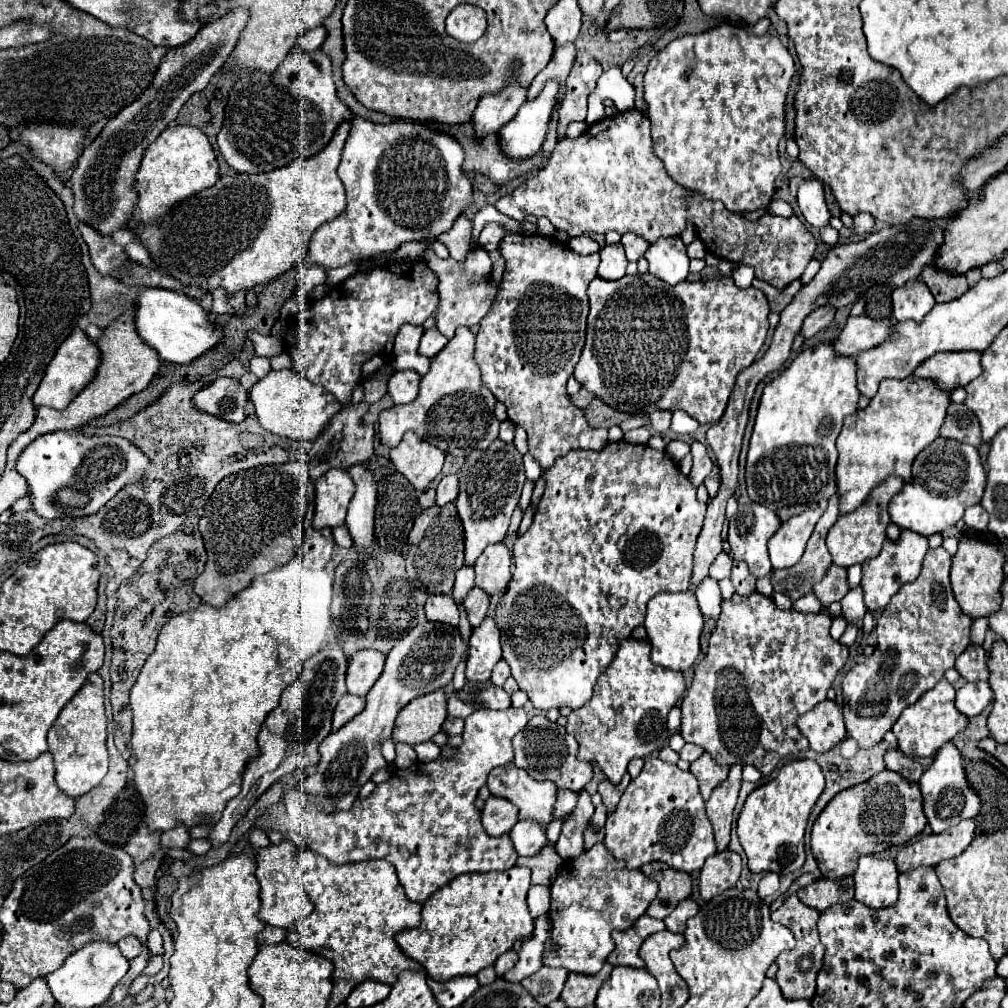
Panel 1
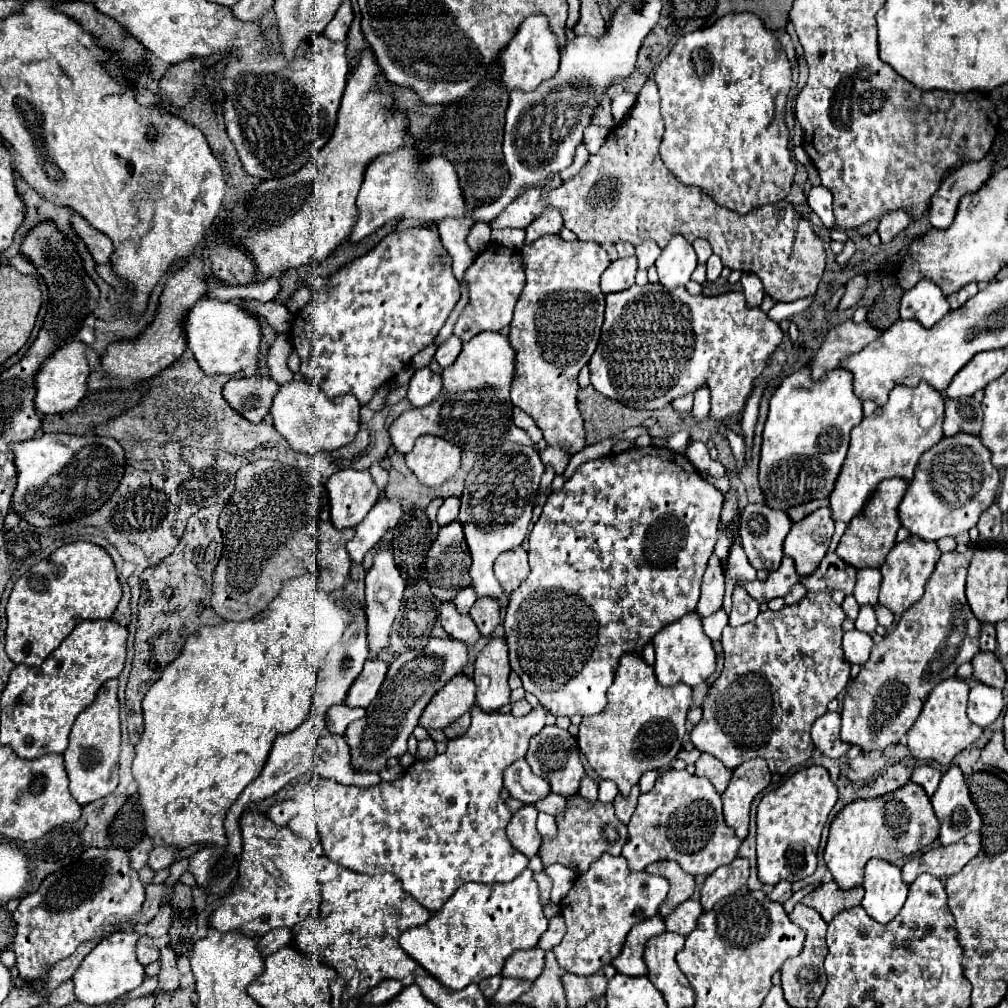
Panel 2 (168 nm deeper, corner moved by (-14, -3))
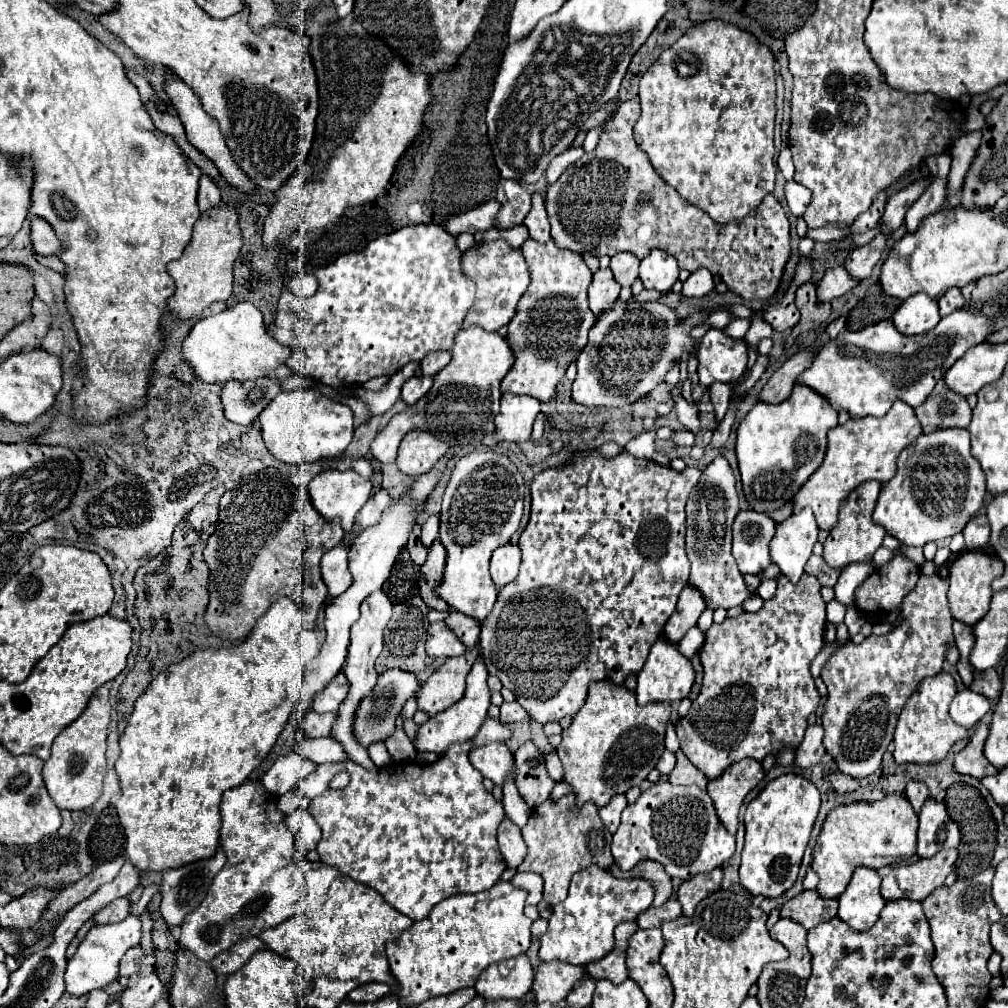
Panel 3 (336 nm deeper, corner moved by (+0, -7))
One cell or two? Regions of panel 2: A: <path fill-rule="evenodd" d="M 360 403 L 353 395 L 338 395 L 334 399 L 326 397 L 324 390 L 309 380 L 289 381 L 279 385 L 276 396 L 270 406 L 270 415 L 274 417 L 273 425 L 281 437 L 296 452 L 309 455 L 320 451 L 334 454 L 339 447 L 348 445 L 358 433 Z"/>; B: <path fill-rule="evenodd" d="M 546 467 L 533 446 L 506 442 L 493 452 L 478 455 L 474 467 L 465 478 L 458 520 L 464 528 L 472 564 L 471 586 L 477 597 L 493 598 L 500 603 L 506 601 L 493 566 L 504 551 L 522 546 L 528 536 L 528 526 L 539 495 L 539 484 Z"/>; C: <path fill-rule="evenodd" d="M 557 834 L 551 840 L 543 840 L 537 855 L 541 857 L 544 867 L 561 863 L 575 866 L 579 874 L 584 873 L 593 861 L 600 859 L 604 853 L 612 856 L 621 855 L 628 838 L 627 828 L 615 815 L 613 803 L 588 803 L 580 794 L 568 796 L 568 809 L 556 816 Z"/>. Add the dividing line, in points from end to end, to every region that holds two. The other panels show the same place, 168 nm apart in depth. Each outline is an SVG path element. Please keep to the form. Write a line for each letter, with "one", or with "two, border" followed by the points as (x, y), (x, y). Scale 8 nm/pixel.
A: one
B: one
C: one

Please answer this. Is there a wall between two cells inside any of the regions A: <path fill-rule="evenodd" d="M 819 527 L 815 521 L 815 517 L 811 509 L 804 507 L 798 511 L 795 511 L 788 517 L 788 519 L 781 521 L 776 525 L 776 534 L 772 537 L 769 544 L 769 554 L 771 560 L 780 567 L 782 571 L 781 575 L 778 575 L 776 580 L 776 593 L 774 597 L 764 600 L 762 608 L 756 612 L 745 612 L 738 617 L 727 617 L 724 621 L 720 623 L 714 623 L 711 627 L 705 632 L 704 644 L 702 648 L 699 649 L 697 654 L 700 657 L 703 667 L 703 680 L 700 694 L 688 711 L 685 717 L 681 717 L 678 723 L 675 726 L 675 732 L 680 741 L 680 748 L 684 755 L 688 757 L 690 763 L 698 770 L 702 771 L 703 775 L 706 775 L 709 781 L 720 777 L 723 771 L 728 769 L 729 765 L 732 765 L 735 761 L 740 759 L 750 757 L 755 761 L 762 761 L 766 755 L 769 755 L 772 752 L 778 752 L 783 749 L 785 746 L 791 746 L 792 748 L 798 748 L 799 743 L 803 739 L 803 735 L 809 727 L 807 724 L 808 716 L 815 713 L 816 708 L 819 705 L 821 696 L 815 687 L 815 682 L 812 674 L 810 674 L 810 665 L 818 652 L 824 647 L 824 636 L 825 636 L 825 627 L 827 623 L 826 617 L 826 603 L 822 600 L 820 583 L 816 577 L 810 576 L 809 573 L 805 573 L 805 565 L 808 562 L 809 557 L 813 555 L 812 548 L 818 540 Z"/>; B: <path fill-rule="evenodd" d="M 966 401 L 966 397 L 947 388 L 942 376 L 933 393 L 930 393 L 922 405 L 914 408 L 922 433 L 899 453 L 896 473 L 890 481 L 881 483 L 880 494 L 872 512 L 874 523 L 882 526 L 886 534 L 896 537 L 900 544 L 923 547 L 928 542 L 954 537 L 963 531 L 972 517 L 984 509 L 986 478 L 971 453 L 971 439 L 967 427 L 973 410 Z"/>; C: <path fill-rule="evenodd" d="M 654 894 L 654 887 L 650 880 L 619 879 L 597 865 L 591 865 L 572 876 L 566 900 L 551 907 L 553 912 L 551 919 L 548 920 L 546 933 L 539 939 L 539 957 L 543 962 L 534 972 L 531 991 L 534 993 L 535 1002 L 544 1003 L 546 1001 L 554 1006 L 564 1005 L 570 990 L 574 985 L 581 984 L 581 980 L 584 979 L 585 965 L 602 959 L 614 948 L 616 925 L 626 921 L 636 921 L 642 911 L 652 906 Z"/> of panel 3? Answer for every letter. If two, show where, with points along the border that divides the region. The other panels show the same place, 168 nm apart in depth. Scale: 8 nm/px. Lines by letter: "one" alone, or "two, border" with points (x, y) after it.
A: two, border (804, 571), (796, 582), (791, 581), (782, 574)
B: two, border (966, 428), (949, 427), (938, 428), (927, 433), (922, 432)
C: two, border (543, 962), (557, 959), (572, 964), (580, 964), (584, 967)

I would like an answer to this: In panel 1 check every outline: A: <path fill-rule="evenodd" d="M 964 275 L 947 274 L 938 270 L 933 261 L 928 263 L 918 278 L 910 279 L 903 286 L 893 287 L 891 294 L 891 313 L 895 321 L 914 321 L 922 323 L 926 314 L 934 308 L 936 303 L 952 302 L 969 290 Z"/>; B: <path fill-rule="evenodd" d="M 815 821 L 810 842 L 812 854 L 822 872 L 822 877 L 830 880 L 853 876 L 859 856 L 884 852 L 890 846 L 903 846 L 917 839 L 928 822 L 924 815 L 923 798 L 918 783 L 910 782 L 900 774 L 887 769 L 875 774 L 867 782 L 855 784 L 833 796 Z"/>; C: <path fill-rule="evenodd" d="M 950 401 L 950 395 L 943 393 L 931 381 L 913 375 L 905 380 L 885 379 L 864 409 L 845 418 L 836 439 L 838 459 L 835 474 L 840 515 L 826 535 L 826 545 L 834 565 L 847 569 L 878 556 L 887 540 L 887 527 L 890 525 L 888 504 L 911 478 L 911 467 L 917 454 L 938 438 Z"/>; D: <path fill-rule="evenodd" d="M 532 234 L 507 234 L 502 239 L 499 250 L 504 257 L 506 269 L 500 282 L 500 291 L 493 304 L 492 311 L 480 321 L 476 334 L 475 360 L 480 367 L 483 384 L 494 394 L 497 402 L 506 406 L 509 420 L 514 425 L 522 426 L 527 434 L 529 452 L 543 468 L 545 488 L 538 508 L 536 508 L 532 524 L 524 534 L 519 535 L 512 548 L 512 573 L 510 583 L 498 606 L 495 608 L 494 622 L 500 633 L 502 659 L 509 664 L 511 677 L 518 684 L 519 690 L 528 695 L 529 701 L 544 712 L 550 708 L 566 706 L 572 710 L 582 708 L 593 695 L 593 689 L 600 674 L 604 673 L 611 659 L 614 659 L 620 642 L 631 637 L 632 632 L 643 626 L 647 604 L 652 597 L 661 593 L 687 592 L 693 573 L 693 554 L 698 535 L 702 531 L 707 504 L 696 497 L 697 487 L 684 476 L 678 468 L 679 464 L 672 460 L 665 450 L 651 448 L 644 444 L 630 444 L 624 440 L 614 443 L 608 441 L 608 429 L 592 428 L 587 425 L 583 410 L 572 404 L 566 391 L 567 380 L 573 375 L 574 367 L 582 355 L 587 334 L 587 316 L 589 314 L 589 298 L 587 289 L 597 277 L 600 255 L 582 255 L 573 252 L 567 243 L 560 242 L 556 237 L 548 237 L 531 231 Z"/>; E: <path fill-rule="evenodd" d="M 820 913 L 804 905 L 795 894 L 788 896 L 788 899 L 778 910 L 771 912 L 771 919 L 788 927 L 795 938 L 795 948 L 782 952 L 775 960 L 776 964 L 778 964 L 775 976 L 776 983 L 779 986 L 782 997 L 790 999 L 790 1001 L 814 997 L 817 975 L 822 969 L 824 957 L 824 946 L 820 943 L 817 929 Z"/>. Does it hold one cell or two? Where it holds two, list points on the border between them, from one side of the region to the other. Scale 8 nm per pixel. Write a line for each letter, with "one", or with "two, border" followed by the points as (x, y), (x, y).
A: two, border (918, 277), (928, 288), (936, 302)
B: one
C: two, border (904, 482), (898, 476), (893, 475), (883, 478), (855, 509), (840, 515)
D: two, border (609, 443), (597, 450), (581, 448), (570, 450), (559, 457), (547, 469), (543, 470)
E: one

